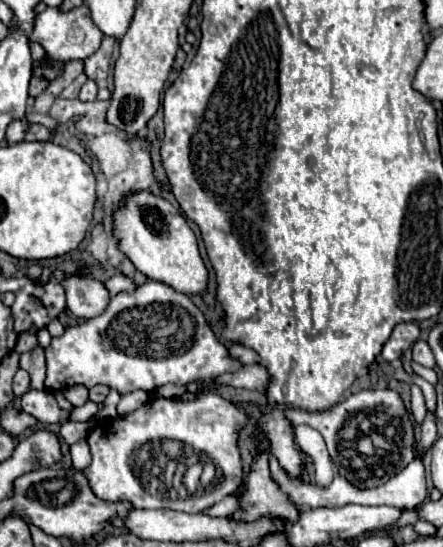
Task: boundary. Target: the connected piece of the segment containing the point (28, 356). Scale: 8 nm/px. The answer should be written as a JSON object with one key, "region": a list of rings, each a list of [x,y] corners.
{"region":[[[36,347],[28,353],[20,355],[20,367],[28,371],[32,377],[32,389],[44,389],[44,377],[46,377],[46,365],[44,365],[44,349]]]}

